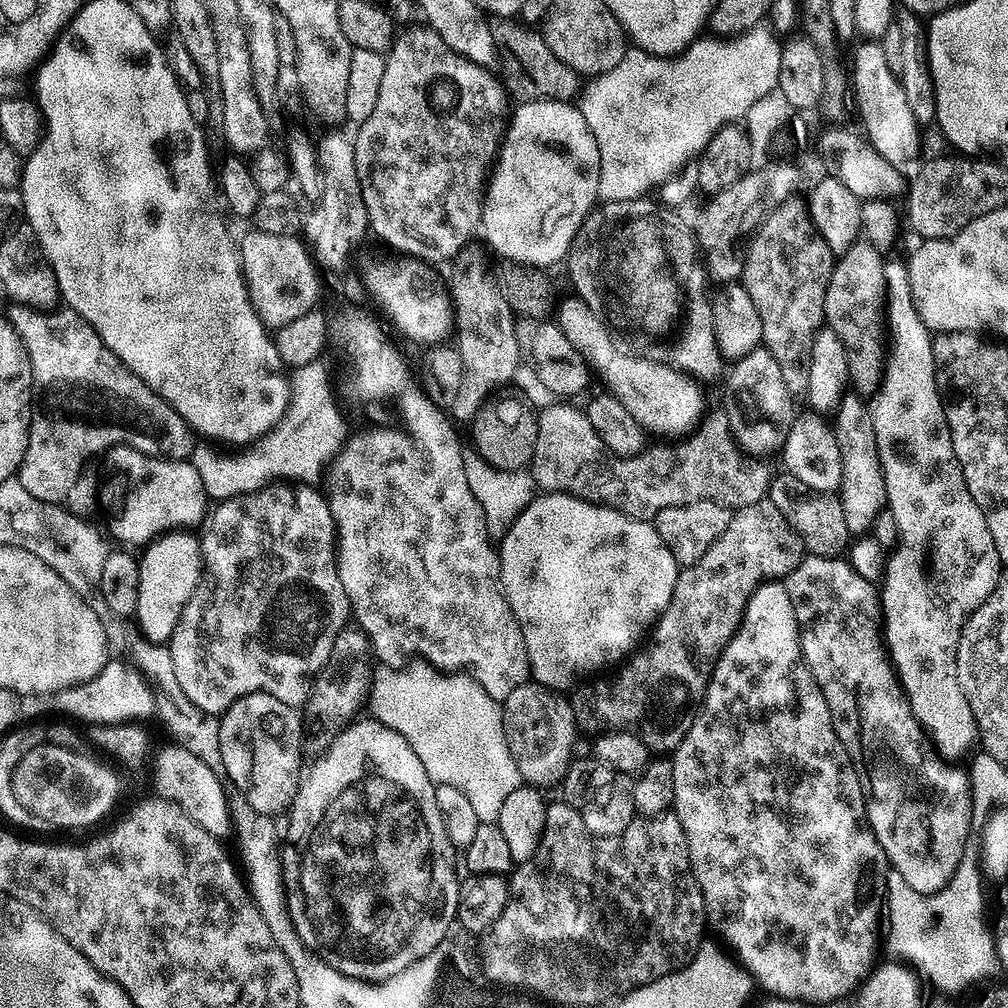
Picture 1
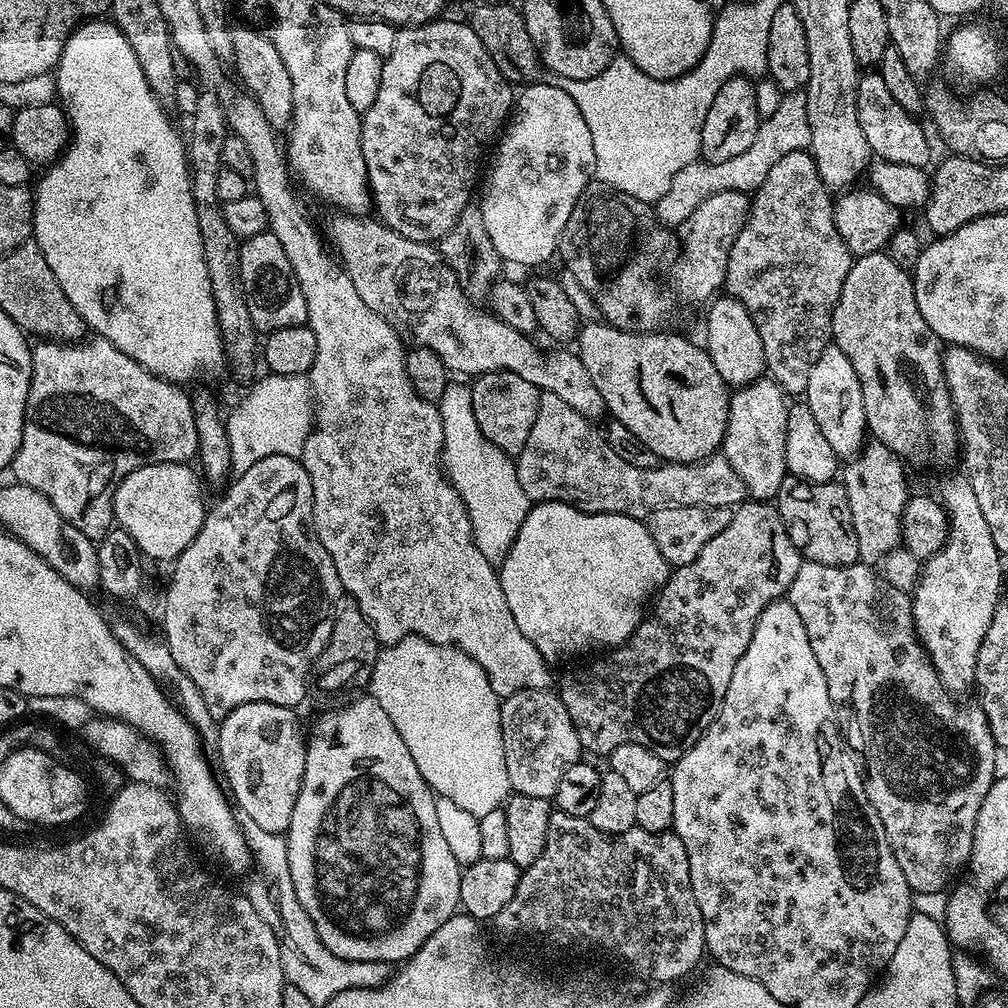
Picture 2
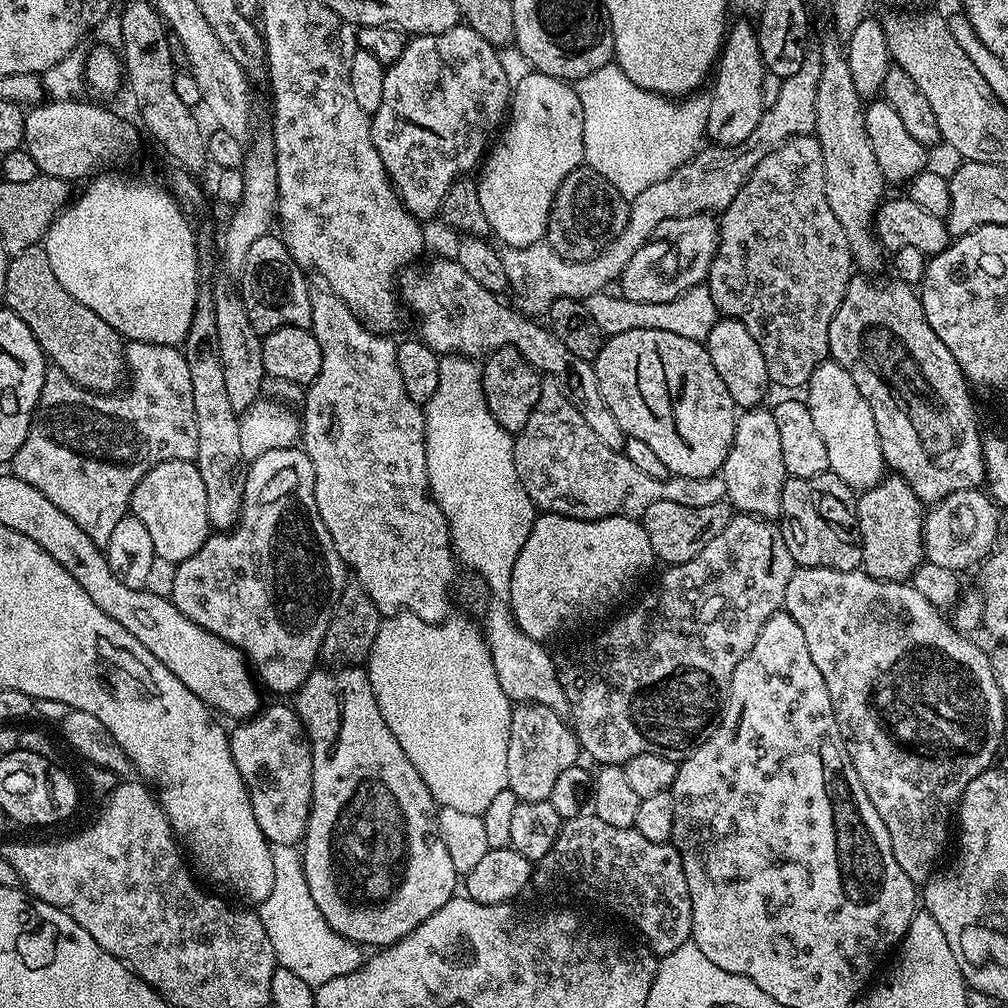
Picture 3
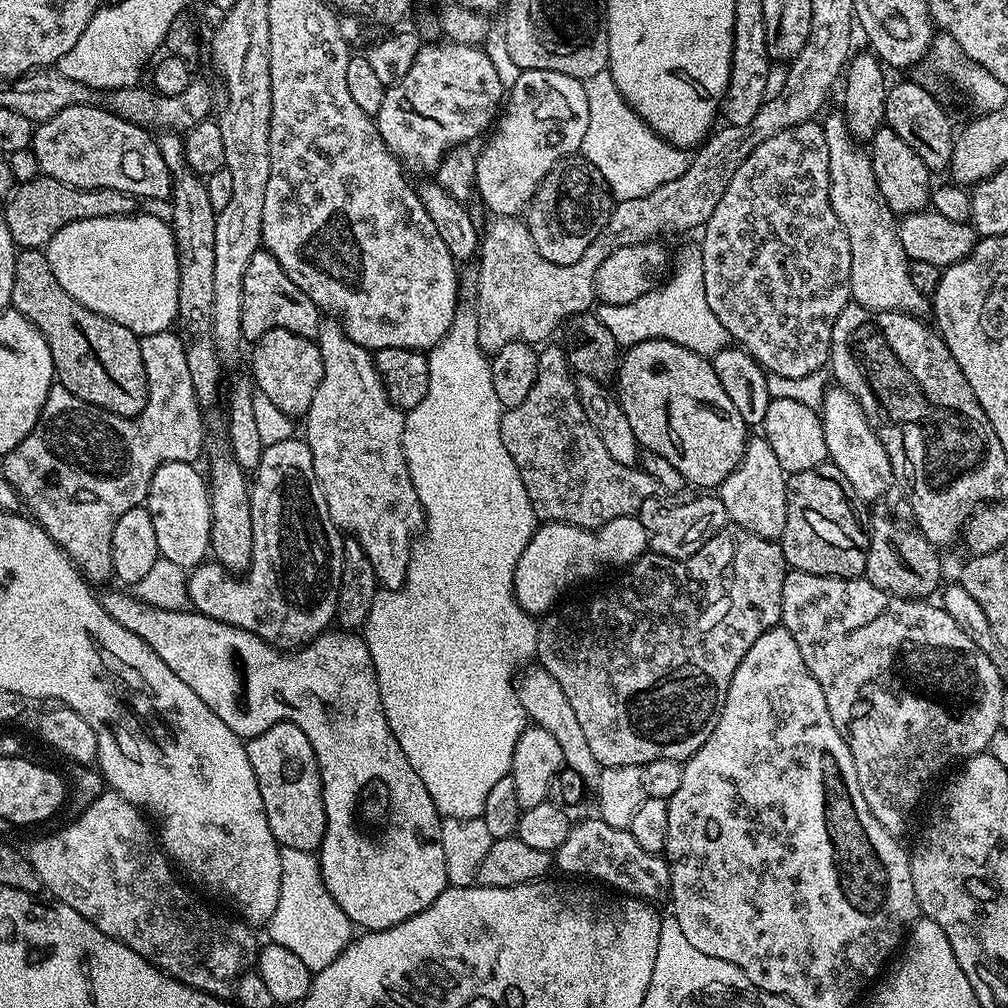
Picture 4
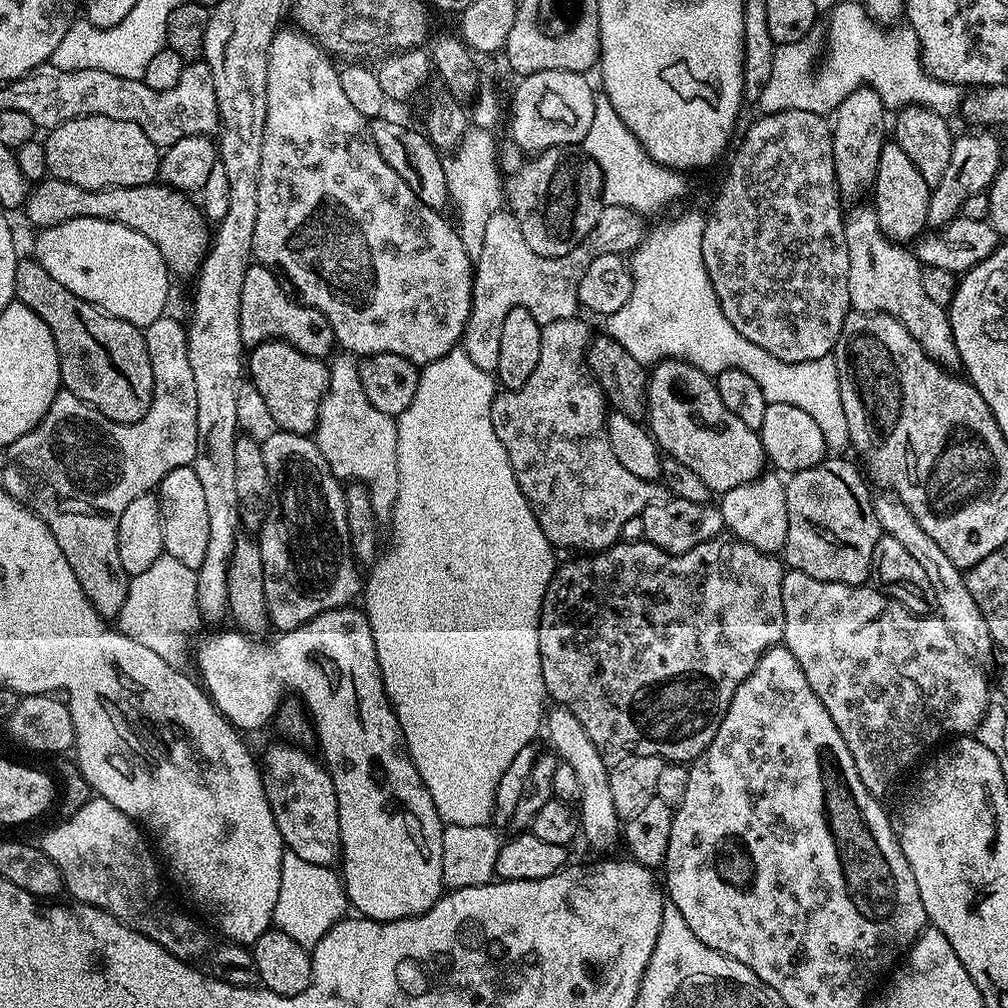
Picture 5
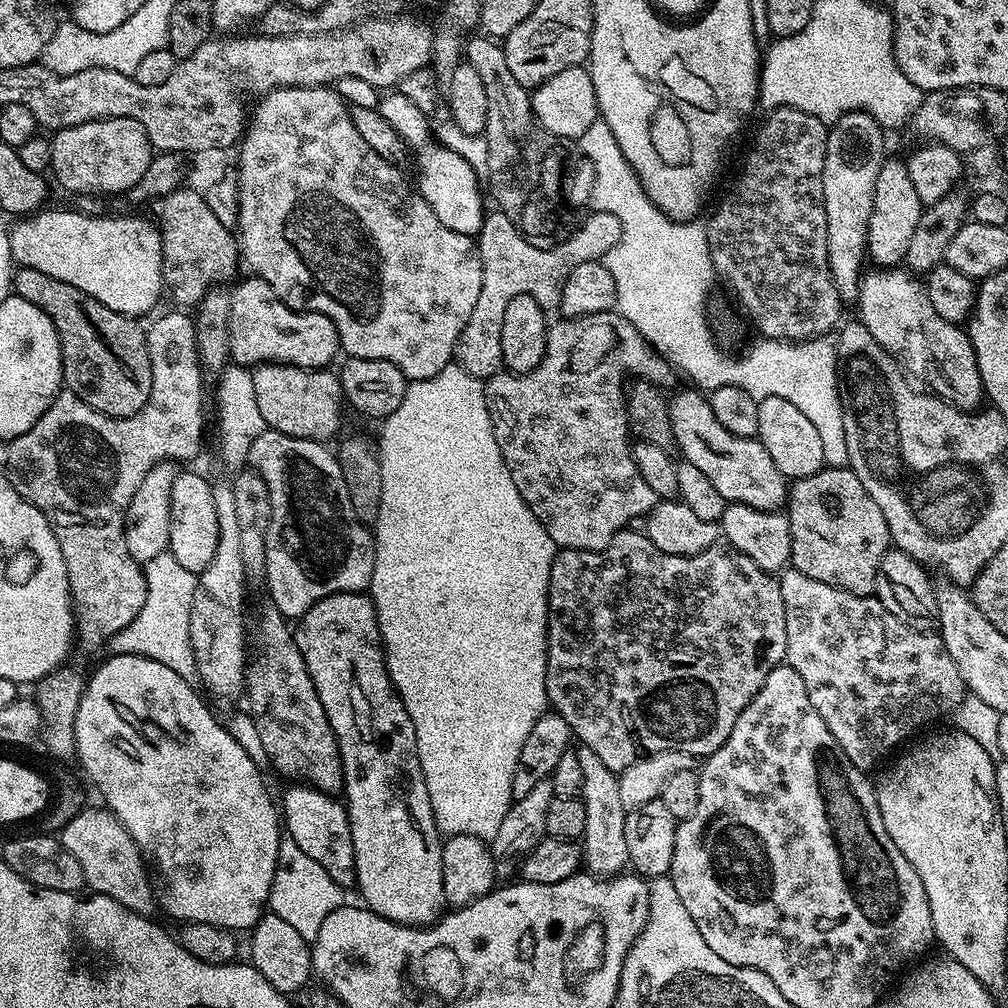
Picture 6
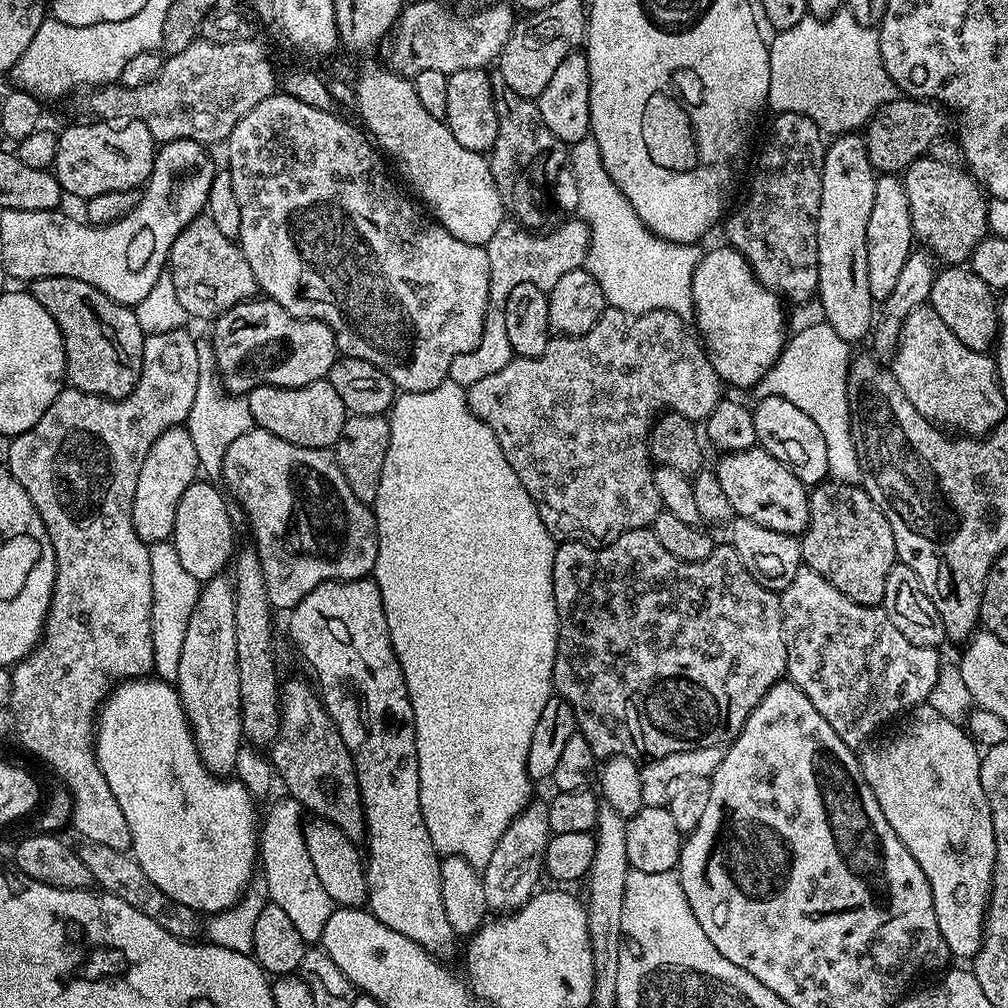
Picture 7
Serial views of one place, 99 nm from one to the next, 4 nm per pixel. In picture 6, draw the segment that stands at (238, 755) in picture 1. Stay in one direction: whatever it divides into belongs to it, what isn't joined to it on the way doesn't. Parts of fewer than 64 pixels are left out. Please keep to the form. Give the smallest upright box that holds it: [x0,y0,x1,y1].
[282,782,355,890]

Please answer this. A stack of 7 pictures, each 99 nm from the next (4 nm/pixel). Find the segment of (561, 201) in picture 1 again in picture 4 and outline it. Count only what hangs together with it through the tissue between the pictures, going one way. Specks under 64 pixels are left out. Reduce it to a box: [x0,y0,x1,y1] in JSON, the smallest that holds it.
[476,69,590,217]

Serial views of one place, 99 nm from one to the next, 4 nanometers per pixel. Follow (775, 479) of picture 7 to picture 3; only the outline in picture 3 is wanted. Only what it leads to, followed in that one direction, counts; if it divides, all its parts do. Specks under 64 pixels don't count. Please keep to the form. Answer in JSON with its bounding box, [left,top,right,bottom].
[594,330,738,478]

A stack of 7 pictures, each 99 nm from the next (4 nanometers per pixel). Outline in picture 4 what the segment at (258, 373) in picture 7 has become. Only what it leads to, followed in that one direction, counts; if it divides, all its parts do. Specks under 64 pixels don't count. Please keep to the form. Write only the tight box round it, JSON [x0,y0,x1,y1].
[242,250,321,342]

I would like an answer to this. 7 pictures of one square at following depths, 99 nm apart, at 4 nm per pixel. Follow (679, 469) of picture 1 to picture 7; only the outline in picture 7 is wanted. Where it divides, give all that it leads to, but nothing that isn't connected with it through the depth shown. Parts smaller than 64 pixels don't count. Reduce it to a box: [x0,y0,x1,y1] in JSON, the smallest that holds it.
[466,307,722,546]

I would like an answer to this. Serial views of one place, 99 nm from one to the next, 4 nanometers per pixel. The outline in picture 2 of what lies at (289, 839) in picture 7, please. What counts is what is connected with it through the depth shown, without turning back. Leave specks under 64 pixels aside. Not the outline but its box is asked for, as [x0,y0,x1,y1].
[242,820,389,1006]

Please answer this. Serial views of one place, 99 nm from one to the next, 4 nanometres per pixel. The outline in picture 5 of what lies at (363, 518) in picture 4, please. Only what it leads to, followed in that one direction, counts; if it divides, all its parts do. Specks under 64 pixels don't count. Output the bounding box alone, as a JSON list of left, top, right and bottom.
[314,355,398,518]

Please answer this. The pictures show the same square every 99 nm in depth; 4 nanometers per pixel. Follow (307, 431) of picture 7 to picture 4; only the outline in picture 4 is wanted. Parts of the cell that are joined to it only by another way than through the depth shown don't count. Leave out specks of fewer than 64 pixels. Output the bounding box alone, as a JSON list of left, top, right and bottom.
[250,328,324,417]

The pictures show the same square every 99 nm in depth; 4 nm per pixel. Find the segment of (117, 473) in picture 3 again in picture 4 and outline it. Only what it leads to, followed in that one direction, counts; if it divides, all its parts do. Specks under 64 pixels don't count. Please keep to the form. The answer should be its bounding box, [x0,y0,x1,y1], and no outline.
[2,330,206,582]

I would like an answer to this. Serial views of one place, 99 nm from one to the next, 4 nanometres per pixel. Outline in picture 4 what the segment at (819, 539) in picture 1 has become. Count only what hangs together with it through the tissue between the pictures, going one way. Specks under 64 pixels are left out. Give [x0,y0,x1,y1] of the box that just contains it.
[778,462,870,580]

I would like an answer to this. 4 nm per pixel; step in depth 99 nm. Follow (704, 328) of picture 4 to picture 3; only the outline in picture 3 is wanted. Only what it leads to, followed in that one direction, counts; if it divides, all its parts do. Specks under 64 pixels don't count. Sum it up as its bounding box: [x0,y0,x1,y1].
[586,286,718,341]

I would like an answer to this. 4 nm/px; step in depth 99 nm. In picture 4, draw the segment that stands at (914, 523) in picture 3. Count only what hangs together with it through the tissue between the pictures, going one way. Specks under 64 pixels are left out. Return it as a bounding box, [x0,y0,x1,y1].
[864,519,942,600]

